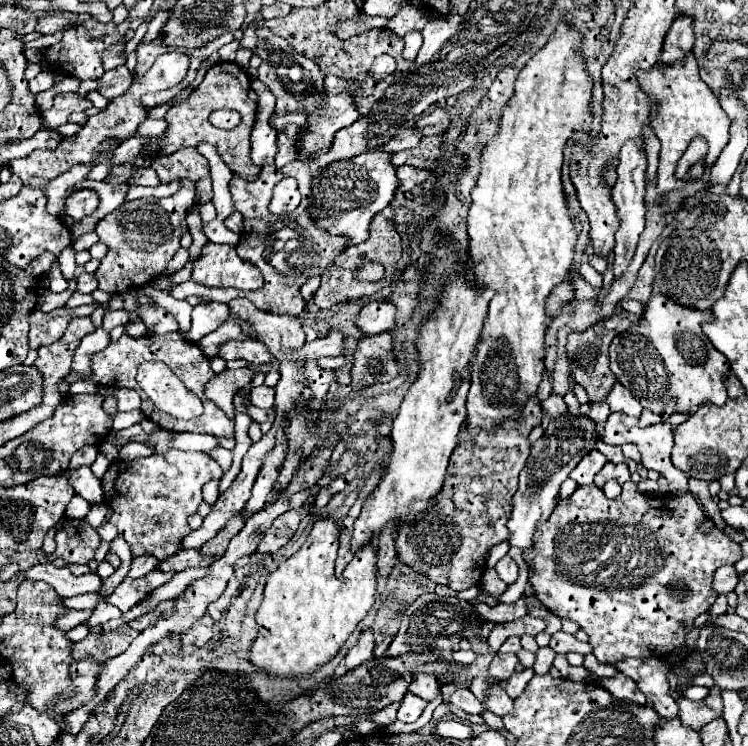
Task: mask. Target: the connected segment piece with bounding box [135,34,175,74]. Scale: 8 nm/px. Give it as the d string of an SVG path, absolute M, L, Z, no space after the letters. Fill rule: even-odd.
M159 34L153 42L141 42L139 48L137 48L137 68L135 72L137 74L145 74L149 68L151 68L151 62L155 62L155 58L163 52L169 52L169 50L175 50L175 46L165 46L161 42L163 34Z

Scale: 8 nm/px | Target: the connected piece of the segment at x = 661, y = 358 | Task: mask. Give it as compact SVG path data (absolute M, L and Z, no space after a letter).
M651 294L639 324L613 338L609 346L609 366L643 408L659 414L665 402L677 400L677 412L693 414L705 402L725 404L727 388L723 378L729 374L729 362L713 348L709 338L705 338L701 322L707 320L713 320L711 310L689 310L665 298L665 294Z

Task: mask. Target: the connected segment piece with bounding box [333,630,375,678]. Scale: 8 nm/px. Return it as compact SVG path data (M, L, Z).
M371 630L361 632L357 644L349 648L347 656L345 656L345 658L339 662L339 666L335 668L333 678L339 678L339 676L343 676L345 672L353 670L355 666L371 660L371 658L373 658L373 646L375 646L375 642L373 642L373 632L371 632Z

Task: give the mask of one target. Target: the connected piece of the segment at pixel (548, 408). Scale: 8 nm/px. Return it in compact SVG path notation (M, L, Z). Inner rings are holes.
M551 394L547 400L541 402L541 410L543 410L545 414L549 414L549 416L559 416L559 414L567 412L567 404L565 404L565 400L563 400L561 396Z

